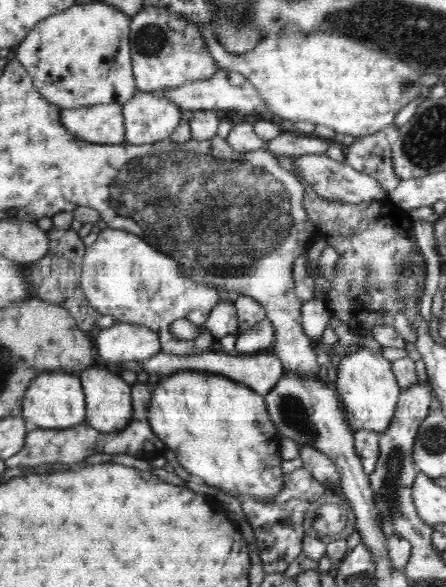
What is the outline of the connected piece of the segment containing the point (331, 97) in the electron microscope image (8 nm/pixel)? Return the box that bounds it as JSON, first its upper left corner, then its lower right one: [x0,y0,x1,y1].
[198,26,427,136]

